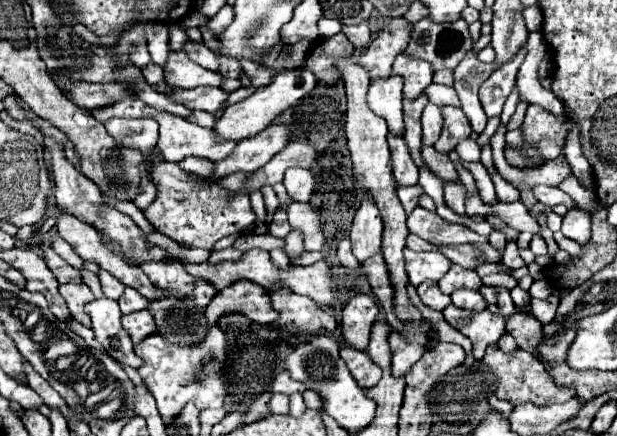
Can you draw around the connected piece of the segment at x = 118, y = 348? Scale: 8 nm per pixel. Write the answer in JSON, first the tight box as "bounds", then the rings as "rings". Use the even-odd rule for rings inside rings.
{"bounds":[85,298,141,368],"rings":[[[97,298],[85,304],[85,312],[91,316],[91,328],[95,338],[105,346],[105,350],[121,364],[139,368],[141,358],[133,352],[133,342],[129,334],[121,328],[121,310],[113,298]]]}

